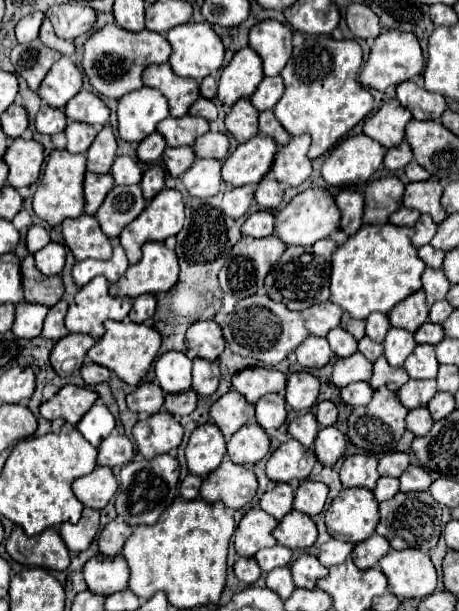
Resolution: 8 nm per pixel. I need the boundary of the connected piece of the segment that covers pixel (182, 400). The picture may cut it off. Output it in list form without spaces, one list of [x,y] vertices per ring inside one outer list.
[[[192,389],[184,391],[184,393],[176,393],[176,395],[166,395],[166,401],[164,401],[164,407],[168,413],[176,415],[176,417],[182,417],[182,415],[188,415],[192,413],[192,409],[196,409],[196,393]]]

